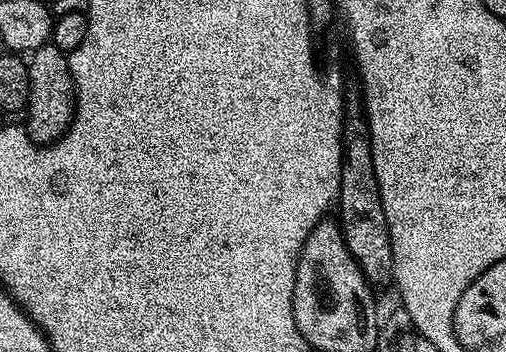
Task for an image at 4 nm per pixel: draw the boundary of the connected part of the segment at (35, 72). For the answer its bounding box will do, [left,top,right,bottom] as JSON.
[23,42,77,146]

